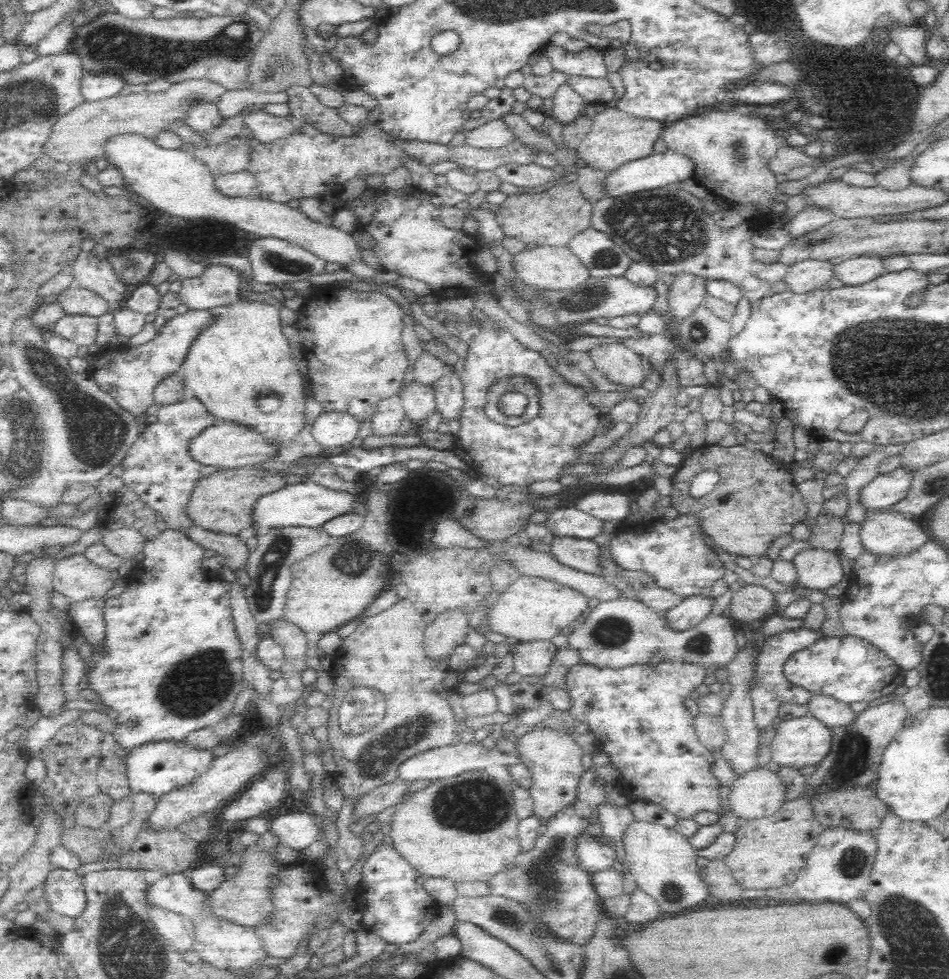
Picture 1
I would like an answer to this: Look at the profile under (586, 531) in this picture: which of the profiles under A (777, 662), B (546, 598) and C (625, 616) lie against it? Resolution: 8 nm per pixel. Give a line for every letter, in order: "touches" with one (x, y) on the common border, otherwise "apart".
A: apart
B: apart
C: apart

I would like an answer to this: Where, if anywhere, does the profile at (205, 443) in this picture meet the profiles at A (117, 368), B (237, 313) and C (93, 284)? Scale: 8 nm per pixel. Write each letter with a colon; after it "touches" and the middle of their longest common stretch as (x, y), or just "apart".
A: apart
B: touches (253, 429)
C: apart

